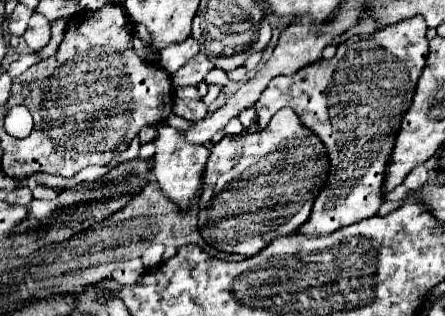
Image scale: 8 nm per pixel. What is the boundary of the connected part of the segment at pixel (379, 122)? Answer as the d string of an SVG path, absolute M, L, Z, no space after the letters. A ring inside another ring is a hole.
M414 16L408 20L402 20L398 24L386 26L382 30L376 30L368 36L358 36L354 40L348 40L338 46L332 60L318 60L314 64L308 64L300 72L292 76L276 76L268 88L262 92L260 102L254 104L258 112L258 126L260 130L270 122L270 118L284 106L292 108L302 124L316 132L320 140L324 142L330 158L330 174L326 180L326 186L320 190L310 220L298 230L300 234L318 236L318 234L330 234L334 230L340 230L344 226L356 224L360 220L372 218L378 214L380 204L384 202L382 196L382 184L384 184L384 170L388 164L388 158L394 148L396 134L400 130L402 116L412 104L412 96L416 90L416 82L420 78L420 72L428 58L428 38L426 38L426 22L422 16ZM396 54L404 54L404 60L400 60Z

